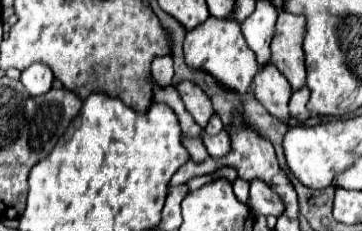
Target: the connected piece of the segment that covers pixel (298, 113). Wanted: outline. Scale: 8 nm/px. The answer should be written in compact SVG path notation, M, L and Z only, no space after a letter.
M304 87L300 91L294 91L292 93L292 99L290 99L290 115L294 119L298 119L300 123L304 123L306 119L310 119L310 111L306 109L308 97L310 97L310 91Z

